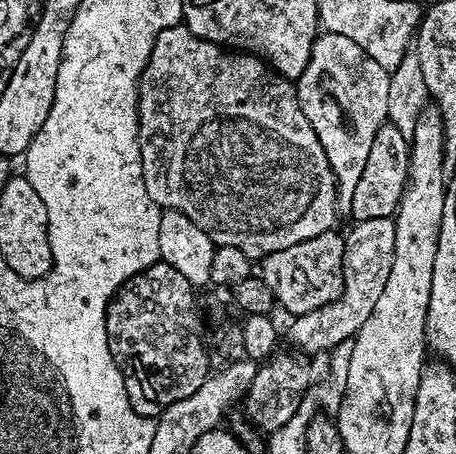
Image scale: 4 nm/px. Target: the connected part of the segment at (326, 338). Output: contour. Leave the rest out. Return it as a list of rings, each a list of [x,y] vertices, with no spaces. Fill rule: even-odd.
[[[393,217],[383,219],[369,219],[356,222],[353,229],[348,231],[345,237],[345,258],[343,259],[343,283],[344,289],[337,301],[327,303],[310,313],[302,313],[294,316],[289,325],[289,341],[298,345],[305,353],[328,354],[337,344],[350,340],[357,336],[357,332],[367,323],[371,311],[375,311],[375,303],[383,296],[383,290],[387,288],[387,278],[391,275],[391,263],[395,263],[395,227],[396,220]]]

